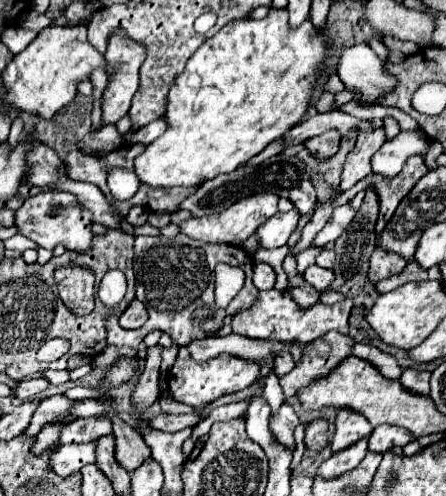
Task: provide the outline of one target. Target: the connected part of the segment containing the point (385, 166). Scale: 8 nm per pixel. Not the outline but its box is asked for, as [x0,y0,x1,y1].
[370,131,430,177]

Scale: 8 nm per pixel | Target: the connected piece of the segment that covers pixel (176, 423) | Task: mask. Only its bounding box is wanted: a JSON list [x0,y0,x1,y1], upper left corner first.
[150,411,202,433]

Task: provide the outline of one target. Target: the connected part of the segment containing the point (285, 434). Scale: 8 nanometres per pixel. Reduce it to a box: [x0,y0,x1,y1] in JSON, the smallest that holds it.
[270,405,298,451]

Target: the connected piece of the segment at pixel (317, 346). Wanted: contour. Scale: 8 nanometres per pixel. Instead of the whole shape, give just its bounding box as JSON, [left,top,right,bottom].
[280,333,354,397]

